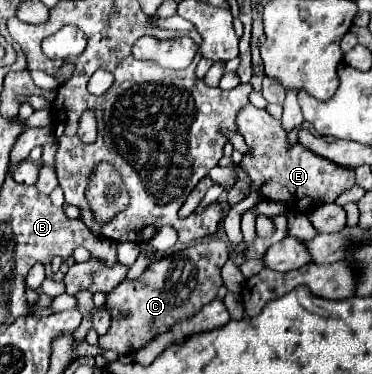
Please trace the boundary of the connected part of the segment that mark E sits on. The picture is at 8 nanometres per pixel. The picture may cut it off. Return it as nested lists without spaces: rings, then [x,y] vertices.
[[[249,103],[246,107],[240,110],[240,115],[236,119],[238,123],[238,131],[240,135],[246,139],[246,145],[252,149],[252,163],[240,163],[242,171],[248,175],[250,179],[250,189],[246,195],[250,193],[258,193],[262,199],[266,201],[276,201],[276,203],[284,203],[288,207],[288,213],[310,213],[312,209],[316,209],[318,205],[324,205],[324,203],[334,203],[336,197],[354,187],[356,181],[354,181],[354,169],[348,169],[348,167],[342,167],[330,159],[324,159],[316,153],[312,153],[310,149],[302,147],[300,143],[294,143],[290,145],[288,141],[288,133],[286,129],[282,127],[282,123],[278,119],[274,119],[266,109],[258,109]]]

